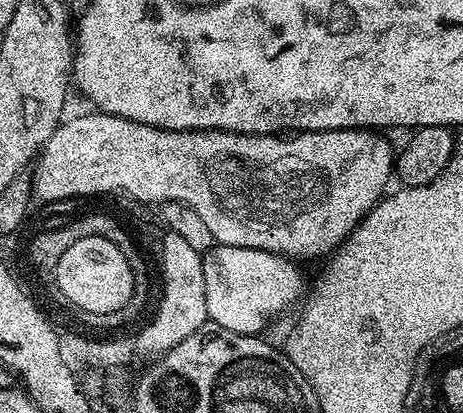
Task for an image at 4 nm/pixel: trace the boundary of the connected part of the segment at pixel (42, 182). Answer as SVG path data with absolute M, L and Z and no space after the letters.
M89 112L90 114L82 114L69 120L65 119L59 123L56 132L48 139L42 147L39 156L37 157L34 169L35 174L32 174L31 185L33 188L33 195L46 202L56 202L58 200L66 200L76 196L92 196L94 194L108 194L110 192L124 192L130 197L135 198L138 202L158 202L157 204L165 204L168 202L183 202L188 204L188 208L192 208L197 214L204 219L204 224L208 224L208 229L212 231L215 243L219 246L235 246L236 248L256 248L264 252L272 252L273 254L282 254L291 260L303 260L302 258L318 258L321 254L329 255L331 252L338 249L343 242L346 241L347 236L353 232L361 222L362 218L369 210L381 202L384 195L387 193L390 178L392 182L392 175L396 170L396 150L395 147L390 147L390 142L386 138L381 138L381 133L372 130L308 130L305 132L294 132L289 136L279 136L278 134L233 134L227 130L158 130L155 126L145 126L139 122L124 120L122 117L112 116L111 114L103 114L101 112Z

